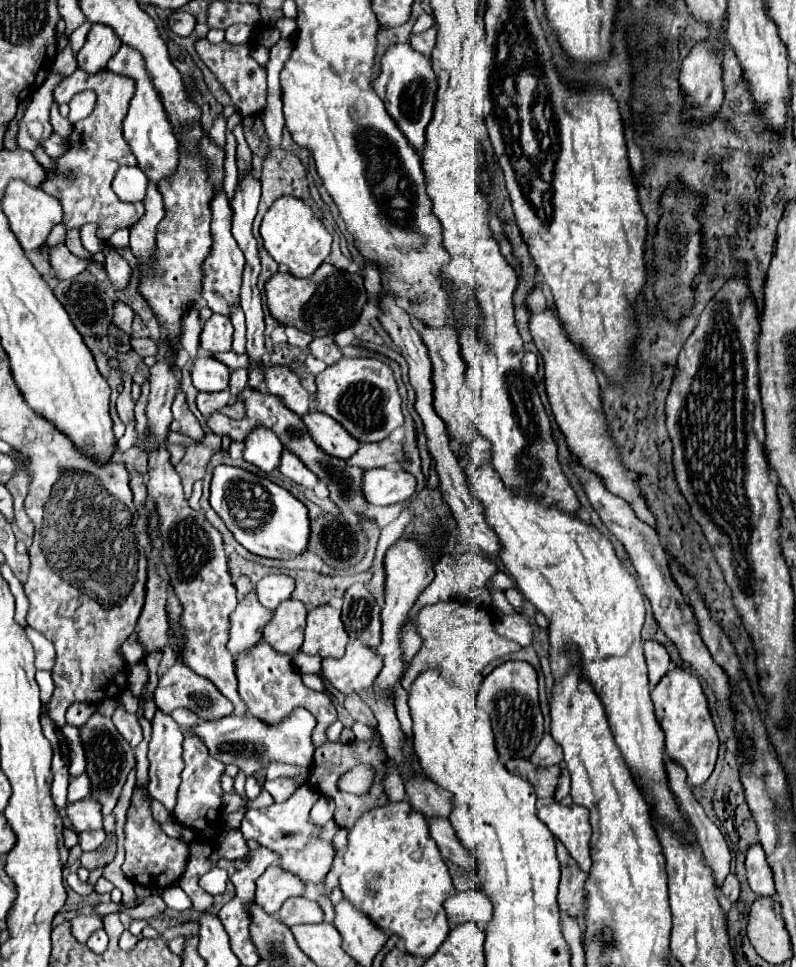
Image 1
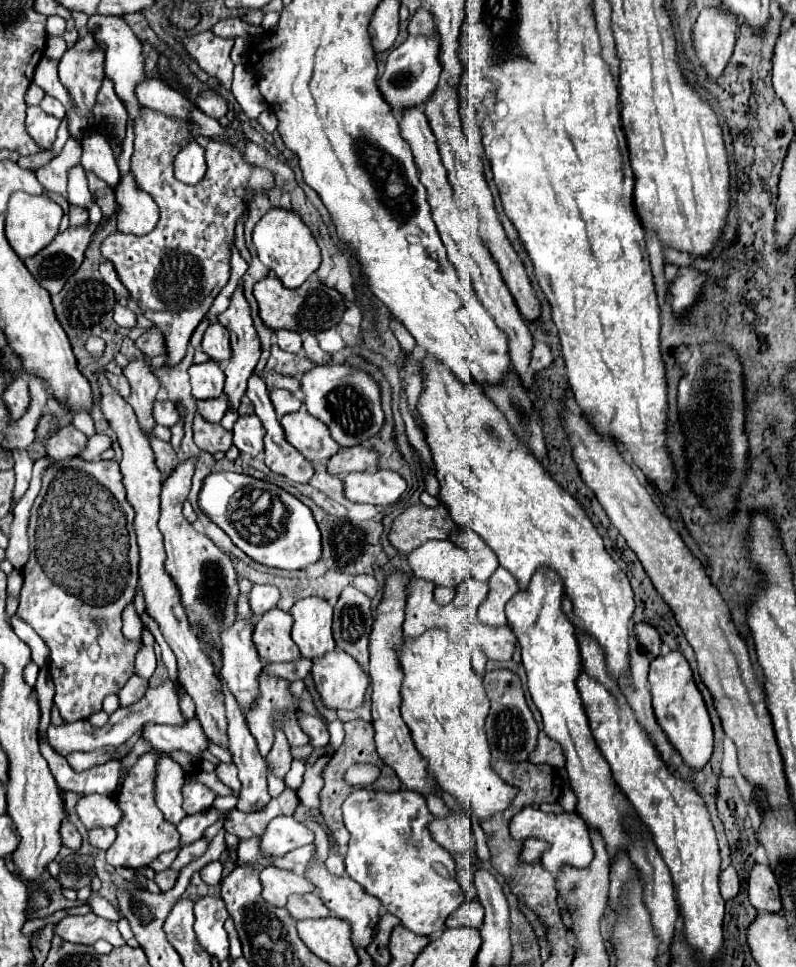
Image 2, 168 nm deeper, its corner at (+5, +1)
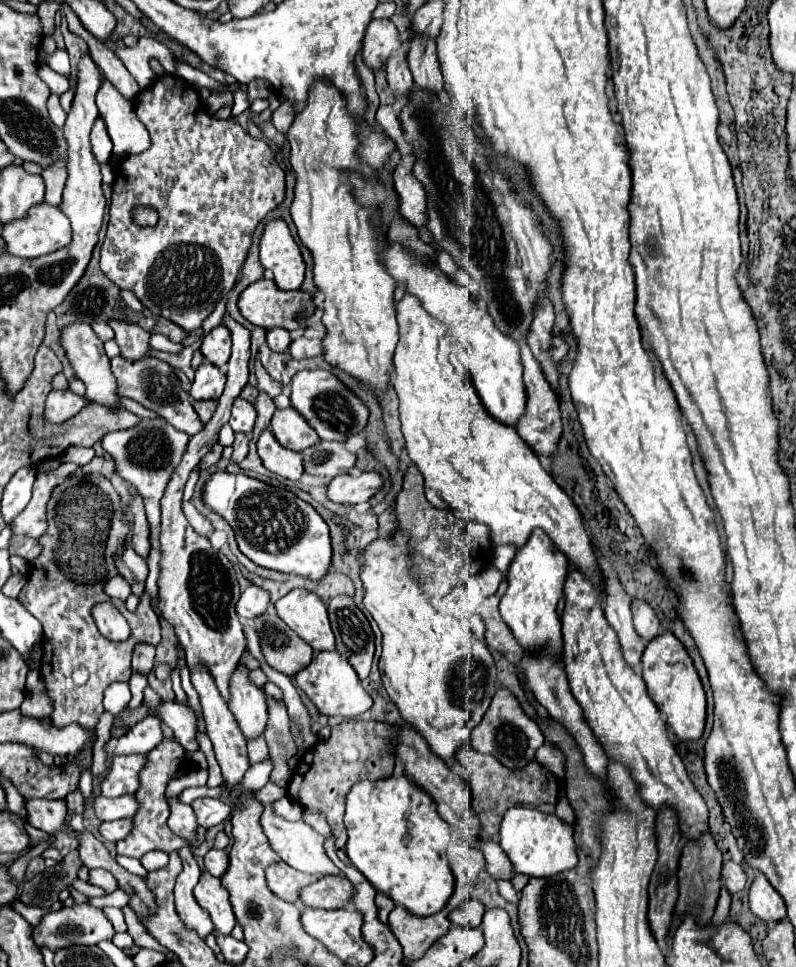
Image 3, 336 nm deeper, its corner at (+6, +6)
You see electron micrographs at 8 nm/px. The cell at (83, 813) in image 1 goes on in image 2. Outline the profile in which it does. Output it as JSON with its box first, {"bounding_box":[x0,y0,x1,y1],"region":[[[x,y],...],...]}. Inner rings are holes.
{"bounding_box":[77,795,123,829],"region":[[[83,795],[77,803],[77,815],[87,829],[95,829],[95,827],[115,827],[121,821],[123,811],[119,809],[113,797]]]}

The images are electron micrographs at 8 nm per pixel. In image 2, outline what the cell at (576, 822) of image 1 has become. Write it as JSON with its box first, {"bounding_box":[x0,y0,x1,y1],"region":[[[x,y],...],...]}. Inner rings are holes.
{"bounding_box":[509,807,593,875],"region":[[[523,807],[509,821],[509,833],[511,833],[513,839],[521,839],[521,841],[529,839],[531,835],[545,841],[549,845],[549,849],[543,851],[541,865],[553,875],[563,867],[585,869],[593,861],[593,847],[591,847],[591,841],[589,841],[589,829],[587,829],[587,823],[577,813],[553,815],[553,813],[543,813],[537,807]]]}

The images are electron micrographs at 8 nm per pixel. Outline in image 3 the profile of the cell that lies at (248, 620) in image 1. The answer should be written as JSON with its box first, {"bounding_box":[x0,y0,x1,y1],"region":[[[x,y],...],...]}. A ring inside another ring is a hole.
{"bounding_box":[230,662,268,738],"region":[[[238,662],[230,678],[230,710],[238,720],[240,730],[246,738],[262,736],[268,720],[268,704],[262,688],[250,682],[250,670]]]}

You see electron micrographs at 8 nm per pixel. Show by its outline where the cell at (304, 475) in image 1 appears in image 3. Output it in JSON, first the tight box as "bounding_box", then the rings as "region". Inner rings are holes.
{"bounding_box":[258,428,304,480],"region":[[[270,428],[262,430],[258,438],[258,454],[264,462],[264,466],[288,480],[300,480],[304,474],[304,464],[302,464],[302,454],[292,452],[284,448],[276,436],[270,432]]]}

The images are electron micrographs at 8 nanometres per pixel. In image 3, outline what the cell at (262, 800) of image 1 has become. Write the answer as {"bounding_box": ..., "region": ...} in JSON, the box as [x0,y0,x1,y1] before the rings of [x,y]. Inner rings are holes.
{"bounding_box":[116,740,206,858],"region":[[[162,740],[162,744],[158,744],[156,748],[152,748],[152,752],[146,754],[146,764],[144,768],[140,770],[140,788],[136,790],[136,800],[138,800],[138,812],[134,814],[132,818],[132,830],[130,834],[120,840],[116,844],[116,854],[120,856],[130,856],[130,858],[142,858],[146,852],[152,852],[152,850],[162,850],[162,852],[174,852],[174,850],[180,850],[184,846],[200,846],[206,838],[206,828],[198,826],[196,828],[196,836],[194,840],[186,840],[186,838],[180,838],[176,836],[174,832],[170,832],[166,820],[168,820],[168,808],[166,808],[166,786],[168,782],[172,780],[172,776],[178,772],[178,766],[184,762],[184,756],[186,752],[182,750],[182,746],[174,740]]]}

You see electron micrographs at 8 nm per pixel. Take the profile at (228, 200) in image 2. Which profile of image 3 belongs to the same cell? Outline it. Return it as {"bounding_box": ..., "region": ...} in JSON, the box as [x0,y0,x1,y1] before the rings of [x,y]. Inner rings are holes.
{"bounding_box":[100,74,284,332],"region":[[[166,74],[162,78],[156,78],[156,82],[142,90],[136,98],[134,98],[134,112],[138,116],[138,120],[146,126],[146,130],[150,132],[150,148],[140,152],[140,154],[130,154],[130,156],[122,156],[116,164],[116,180],[114,180],[114,194],[112,194],[112,204],[110,204],[110,222],[108,222],[108,230],[106,230],[106,238],[104,244],[100,248],[100,268],[102,272],[118,286],[118,288],[126,288],[132,290],[138,300],[142,302],[144,308],[148,308],[152,314],[168,318],[170,322],[174,322],[176,326],[180,326],[186,332],[198,330],[202,326],[202,320],[214,310],[214,304],[218,302],[218,298],[224,298],[236,278],[238,272],[244,264],[244,258],[248,254],[250,248],[250,240],[252,240],[252,232],[258,226],[258,222],[270,212],[274,210],[282,200],[284,200],[284,170],[278,166],[278,162],[274,160],[274,154],[270,150],[270,146],[262,140],[254,140],[252,136],[248,136],[248,132],[244,132],[234,120],[218,120],[214,116],[208,114],[204,102],[198,98],[196,90],[192,86],[188,86],[184,80]],[[142,204],[142,206],[154,206],[158,210],[158,226],[154,228],[142,228],[136,226],[132,222],[132,206]]]}

